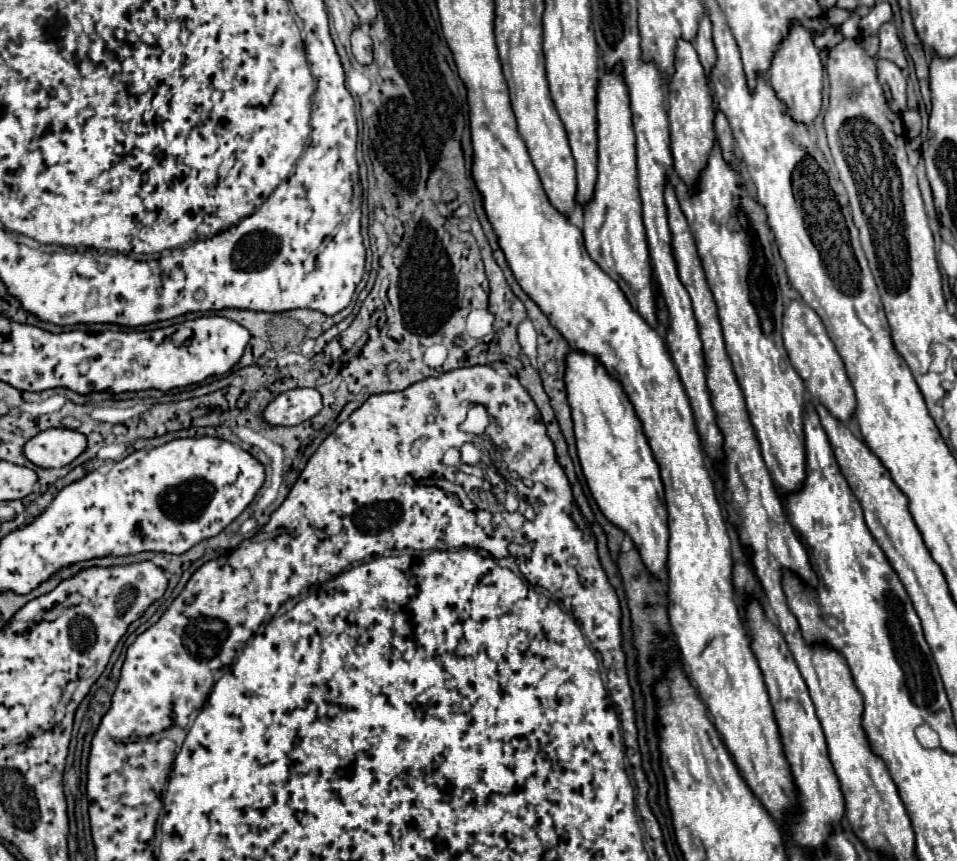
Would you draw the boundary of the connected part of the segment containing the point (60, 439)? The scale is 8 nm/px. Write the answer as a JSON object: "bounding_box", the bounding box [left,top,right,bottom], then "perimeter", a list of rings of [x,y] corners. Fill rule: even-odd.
{"bounding_box":[24,428,88,468],"perimeter":[[[52,428],[28,440],[24,454],[36,466],[62,468],[76,460],[86,450],[86,446],[88,442],[84,434],[68,428]]]}

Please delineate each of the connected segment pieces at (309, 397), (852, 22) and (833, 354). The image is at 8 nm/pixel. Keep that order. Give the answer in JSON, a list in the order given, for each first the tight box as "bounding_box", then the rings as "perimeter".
[{"bounding_box":[264,388,322,426],"perimeter":[[[294,388],[276,396],[264,410],[272,426],[296,426],[322,410],[322,396],[316,388]]]},{"bounding_box":[840,13,860,39],"perimeter":[[[852,13],[850,18],[840,26],[840,30],[845,38],[856,39],[859,37],[859,21],[860,17]]]},{"bounding_box":[782,300,856,422],"perimeter":[[[792,300],[790,306],[784,310],[784,320],[782,320],[782,338],[786,352],[790,356],[790,362],[794,370],[800,374],[804,380],[804,386],[808,388],[810,396],[820,402],[822,406],[832,412],[840,422],[848,422],[854,416],[856,410],[856,398],[854,398],[854,388],[846,376],[844,362],[840,354],[836,352],[832,340],[826,334],[826,328],[820,320],[820,316],[804,302]]]}]

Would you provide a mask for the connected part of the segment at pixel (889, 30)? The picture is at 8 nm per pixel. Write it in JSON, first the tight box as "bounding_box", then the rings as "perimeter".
{"bounding_box":[878,22,906,68],"perimeter":[[[892,22],[882,24],[880,32],[878,32],[878,38],[880,38],[878,58],[886,58],[886,60],[894,62],[896,66],[906,68],[906,56],[904,56],[904,48],[902,48],[902,42],[898,38],[896,26]]]}

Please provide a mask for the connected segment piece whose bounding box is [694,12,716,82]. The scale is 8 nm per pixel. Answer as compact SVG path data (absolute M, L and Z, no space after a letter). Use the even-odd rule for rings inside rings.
M704 12L702 14L702 20L700 20L700 30L698 30L698 36L696 36L696 42L694 42L694 48L698 52L698 58L700 58L700 64L706 72L706 78L710 82L710 72L716 64L716 48L712 44L712 22L708 20L708 14Z

